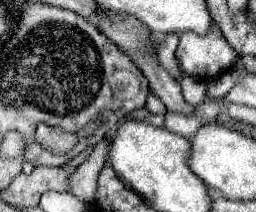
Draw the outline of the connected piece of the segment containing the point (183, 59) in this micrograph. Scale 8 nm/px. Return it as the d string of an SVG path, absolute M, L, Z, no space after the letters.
M184 32L180 36L176 58L186 76L208 80L230 70L236 60L236 52L222 38L222 32L218 32L218 36Z

